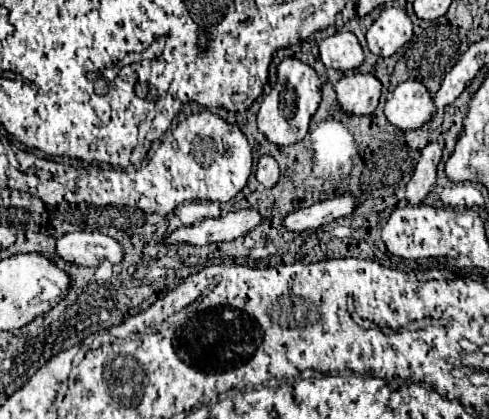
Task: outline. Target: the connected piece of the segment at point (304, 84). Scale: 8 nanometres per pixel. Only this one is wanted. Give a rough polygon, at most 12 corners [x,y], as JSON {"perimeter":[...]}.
{"perimeter":[[284,58],[258,112],[276,146],[308,134],[320,106],[320,78]]}

